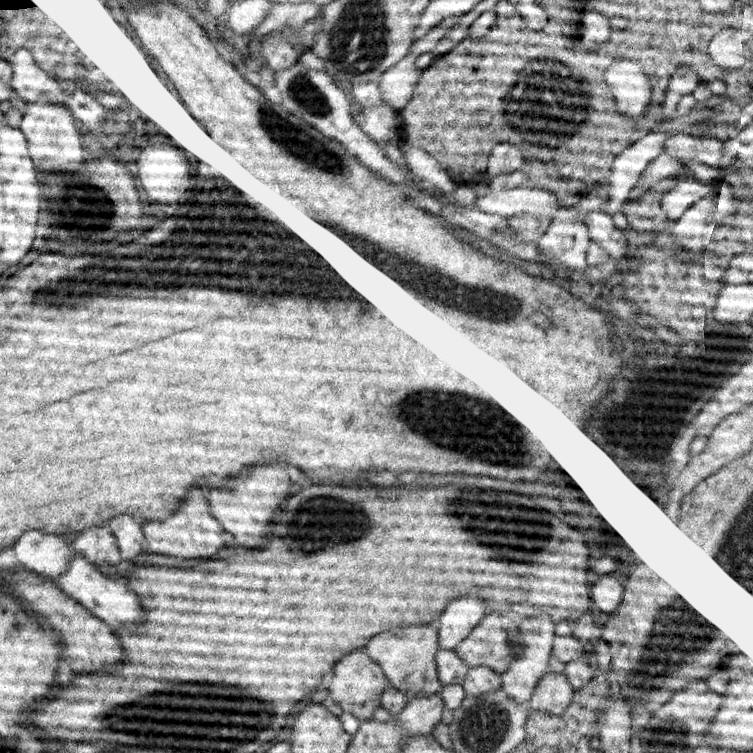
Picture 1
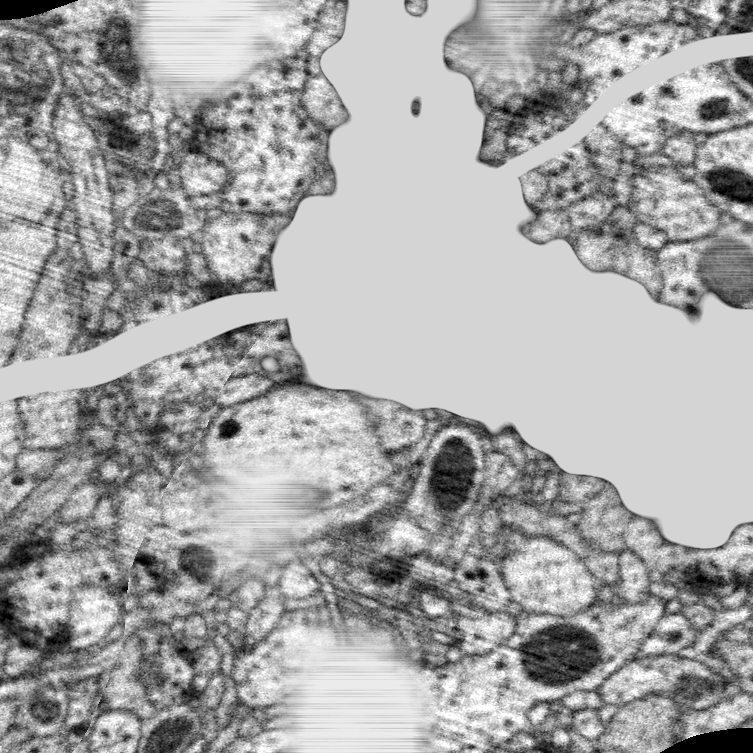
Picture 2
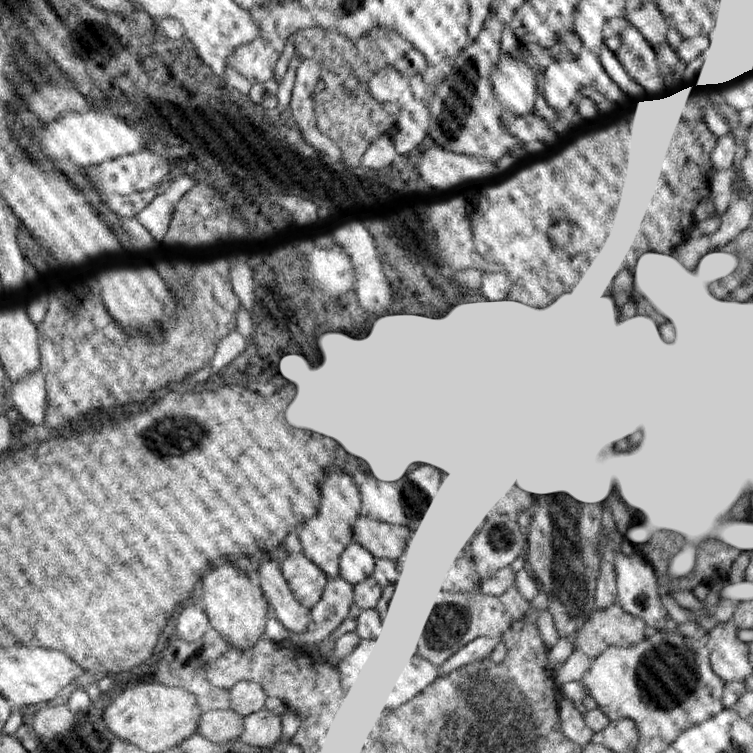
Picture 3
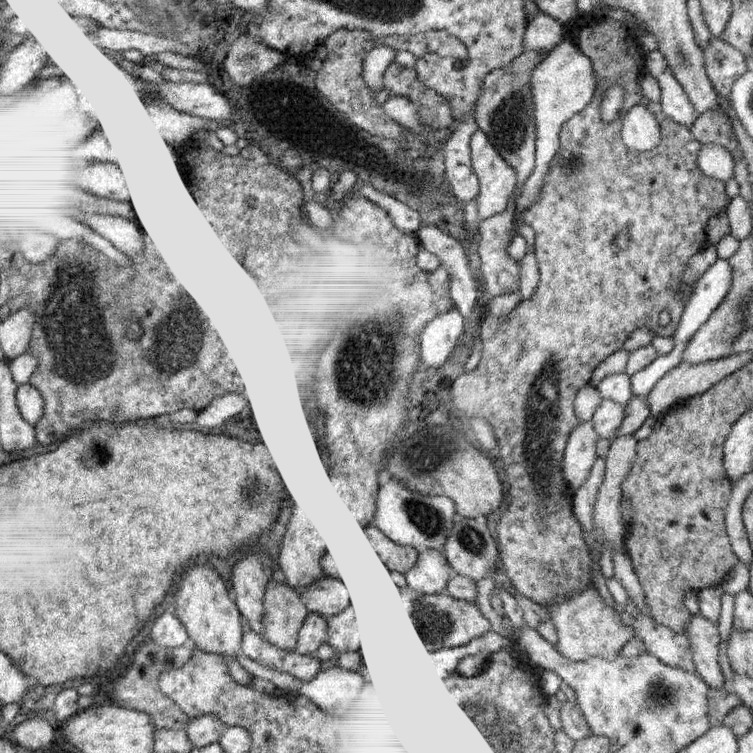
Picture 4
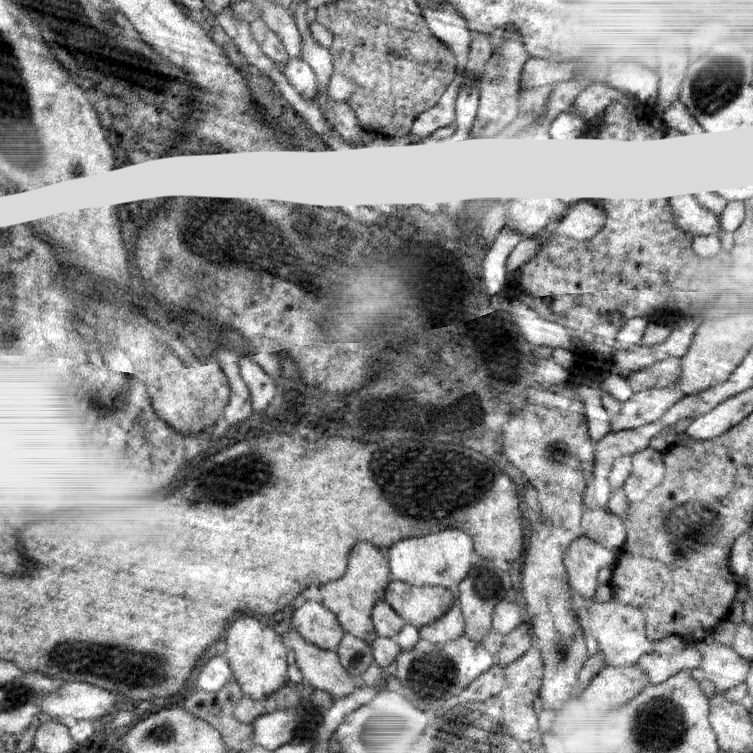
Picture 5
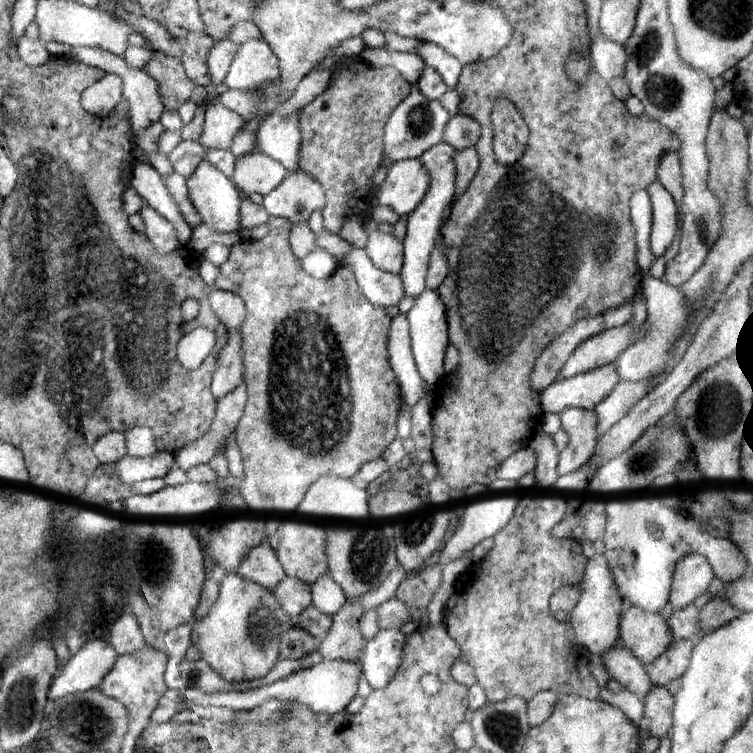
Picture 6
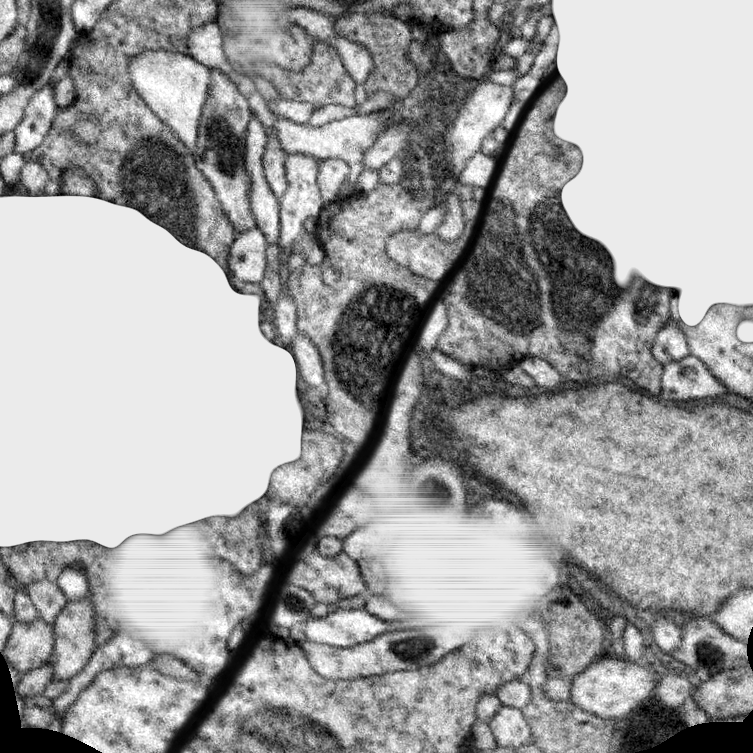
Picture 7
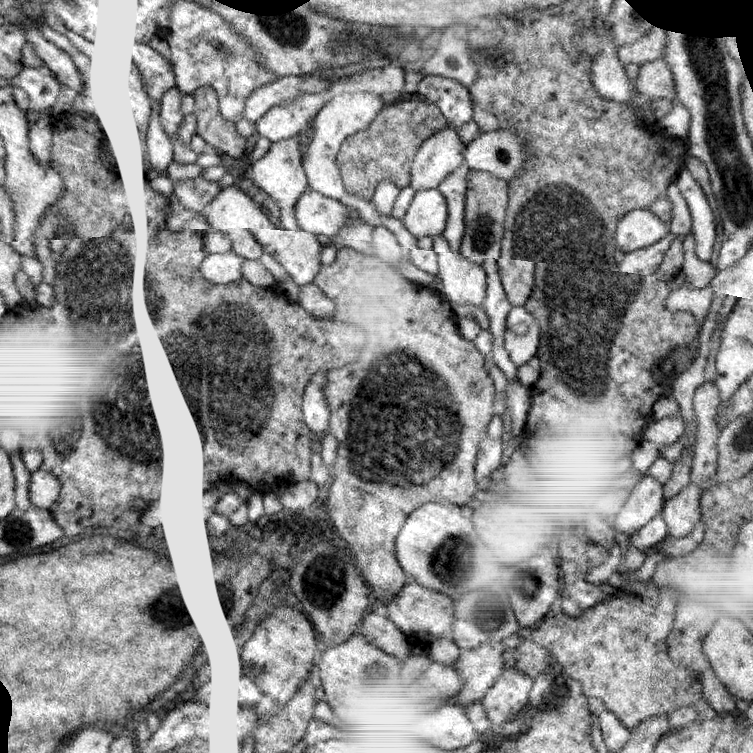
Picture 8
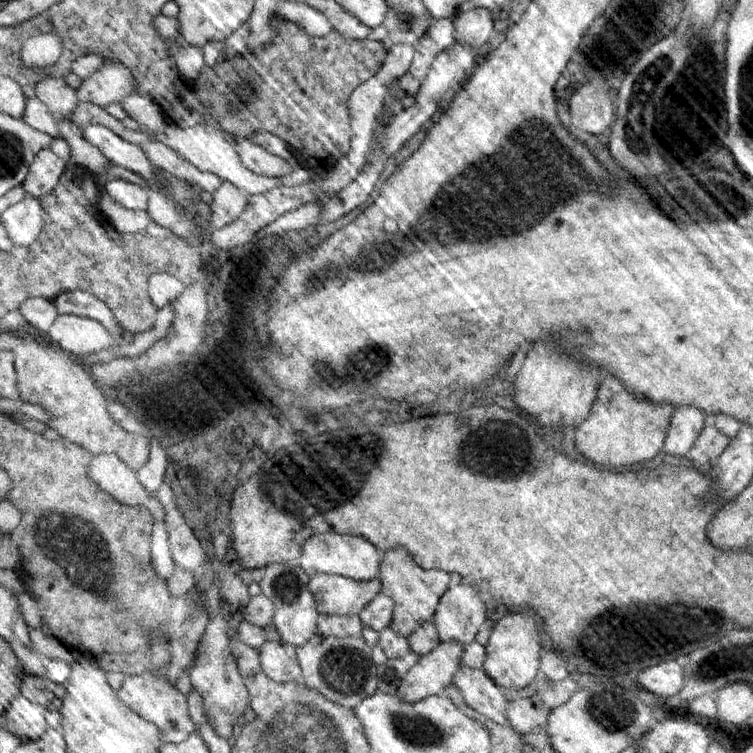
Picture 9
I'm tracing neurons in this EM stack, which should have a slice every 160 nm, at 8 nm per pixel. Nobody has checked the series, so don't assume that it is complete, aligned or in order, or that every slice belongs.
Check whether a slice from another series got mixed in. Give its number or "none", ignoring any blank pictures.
2

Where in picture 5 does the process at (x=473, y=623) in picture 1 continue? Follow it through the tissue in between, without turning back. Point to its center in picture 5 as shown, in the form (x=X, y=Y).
(x=445, y=558)

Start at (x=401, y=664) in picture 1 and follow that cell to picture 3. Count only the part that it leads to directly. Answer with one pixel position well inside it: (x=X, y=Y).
(x=325, y=538)

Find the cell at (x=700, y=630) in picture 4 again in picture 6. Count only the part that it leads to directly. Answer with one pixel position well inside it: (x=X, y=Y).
(x=596, y=619)

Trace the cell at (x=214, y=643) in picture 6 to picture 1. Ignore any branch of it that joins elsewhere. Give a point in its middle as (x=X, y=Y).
(x=358, y=682)

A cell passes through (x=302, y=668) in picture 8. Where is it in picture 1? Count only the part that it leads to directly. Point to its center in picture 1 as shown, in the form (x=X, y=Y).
(x=318, y=746)

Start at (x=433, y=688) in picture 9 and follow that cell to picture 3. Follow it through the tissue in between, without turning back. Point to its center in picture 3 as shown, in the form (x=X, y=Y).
(x=293, y=616)

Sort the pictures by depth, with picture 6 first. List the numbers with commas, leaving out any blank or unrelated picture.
6, 8, 7, 4, 3, 5, 9, 1

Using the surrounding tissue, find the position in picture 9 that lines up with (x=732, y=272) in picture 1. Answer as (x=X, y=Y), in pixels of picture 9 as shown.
(x=70, y=299)

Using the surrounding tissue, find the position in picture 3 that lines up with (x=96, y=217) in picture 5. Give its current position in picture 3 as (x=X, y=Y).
(x=99, y=234)

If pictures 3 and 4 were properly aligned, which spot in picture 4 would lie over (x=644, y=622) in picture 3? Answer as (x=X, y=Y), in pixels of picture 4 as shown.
(x=635, y=641)

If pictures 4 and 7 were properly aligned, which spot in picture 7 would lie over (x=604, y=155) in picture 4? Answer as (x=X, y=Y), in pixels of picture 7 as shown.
(x=127, y=157)

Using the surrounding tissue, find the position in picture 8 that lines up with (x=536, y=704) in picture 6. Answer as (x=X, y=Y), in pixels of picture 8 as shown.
(x=669, y=725)

